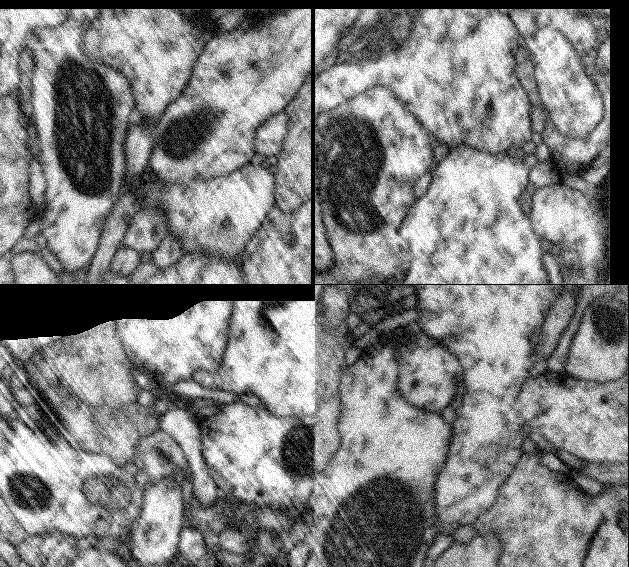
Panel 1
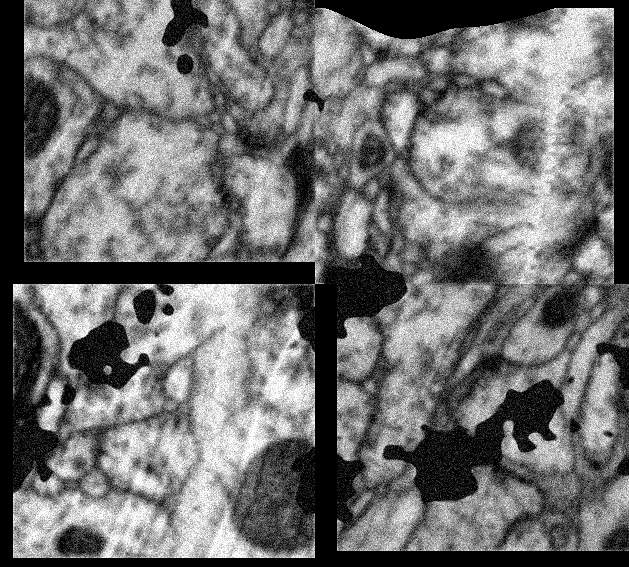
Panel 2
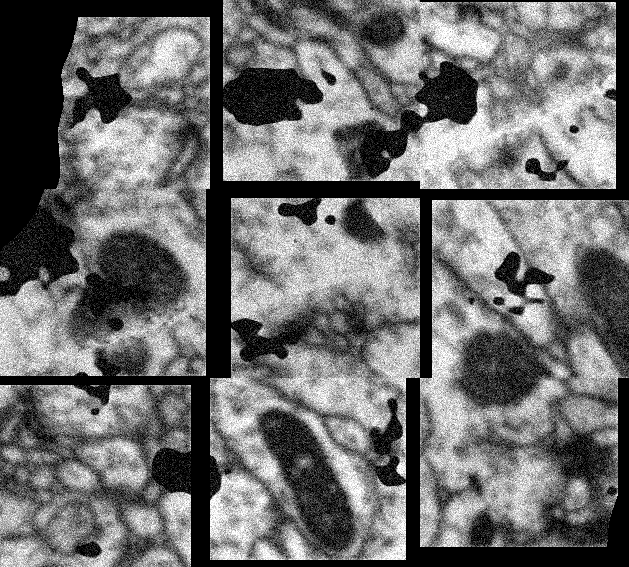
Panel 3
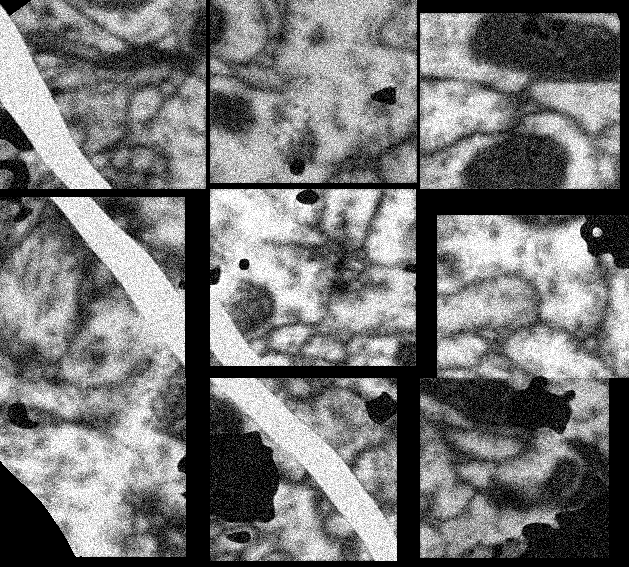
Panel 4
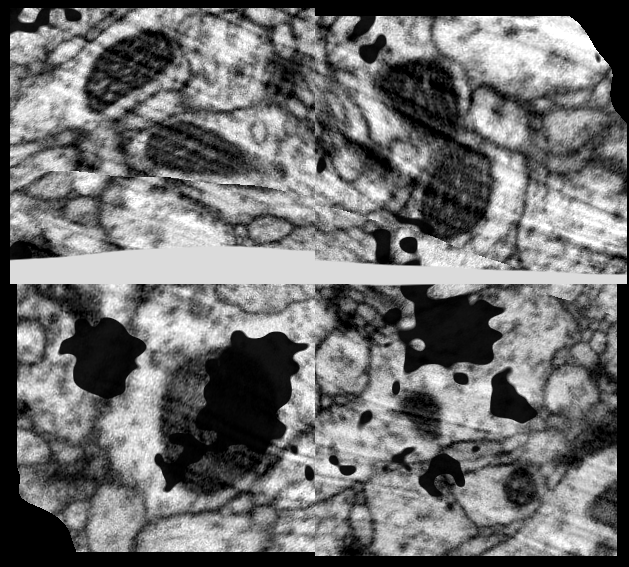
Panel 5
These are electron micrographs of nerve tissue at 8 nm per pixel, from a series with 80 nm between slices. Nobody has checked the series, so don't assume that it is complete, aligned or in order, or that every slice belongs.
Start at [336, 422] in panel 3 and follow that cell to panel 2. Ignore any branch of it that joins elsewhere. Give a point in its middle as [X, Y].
[177, 385]

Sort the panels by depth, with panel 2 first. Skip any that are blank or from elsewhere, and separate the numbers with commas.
2, 1, 5, 3, 4

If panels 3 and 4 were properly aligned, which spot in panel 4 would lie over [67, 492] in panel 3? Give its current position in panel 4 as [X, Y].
[255, 555]

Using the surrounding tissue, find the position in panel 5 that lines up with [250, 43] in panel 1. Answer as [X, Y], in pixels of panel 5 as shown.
[288, 136]

